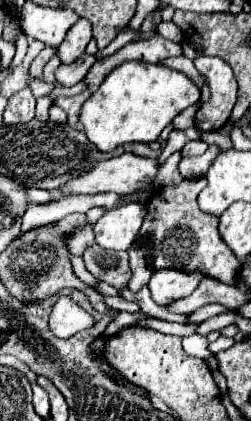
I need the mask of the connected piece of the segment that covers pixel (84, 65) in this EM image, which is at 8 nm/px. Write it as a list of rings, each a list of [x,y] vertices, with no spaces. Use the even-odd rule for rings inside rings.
[[[83,54],[81,58],[77,58],[71,64],[61,64],[55,70],[55,84],[63,86],[63,88],[75,86],[77,82],[81,82],[87,76],[87,72],[93,64],[95,64],[95,56],[89,56],[89,54]]]

